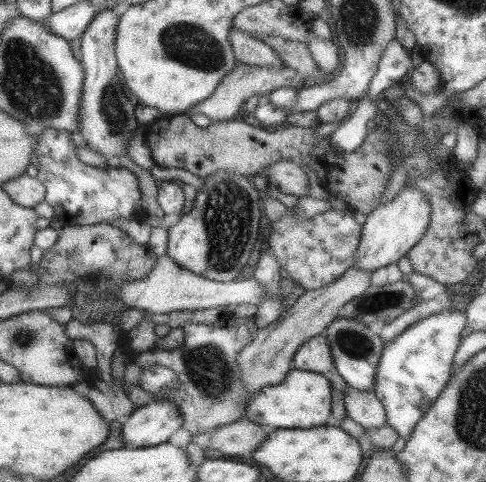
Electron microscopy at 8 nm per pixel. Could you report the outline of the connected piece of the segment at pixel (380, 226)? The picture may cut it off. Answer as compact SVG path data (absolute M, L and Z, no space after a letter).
M408 186L400 188L398 194L390 202L376 205L374 210L366 215L361 225L362 234L358 247L352 255L353 266L356 266L358 270L363 270L364 273L371 274L386 264L396 263L422 238L429 220L428 198L416 188L408 188Z

